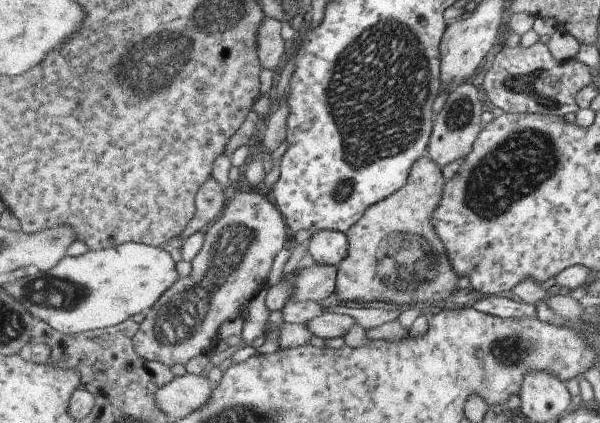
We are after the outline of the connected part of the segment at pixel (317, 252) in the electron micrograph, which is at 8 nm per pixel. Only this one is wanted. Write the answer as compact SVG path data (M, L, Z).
M339 231L318 232L308 245L310 253L321 265L339 266L350 253L348 233Z

